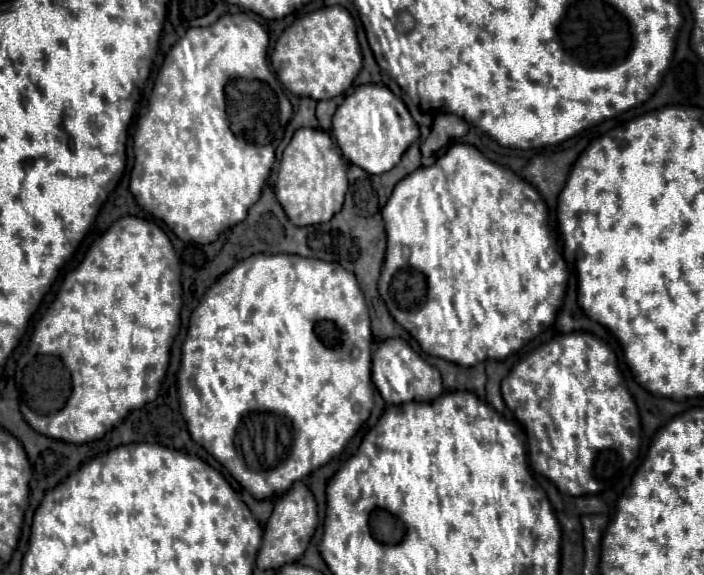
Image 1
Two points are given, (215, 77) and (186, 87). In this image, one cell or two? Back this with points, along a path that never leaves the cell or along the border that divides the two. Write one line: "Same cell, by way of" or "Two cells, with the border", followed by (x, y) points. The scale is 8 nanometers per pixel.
Same cell, by way of (200, 79)

